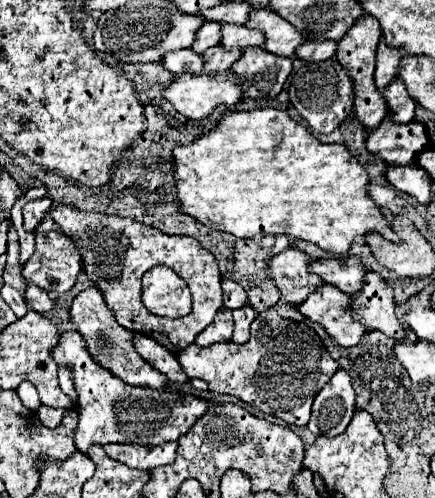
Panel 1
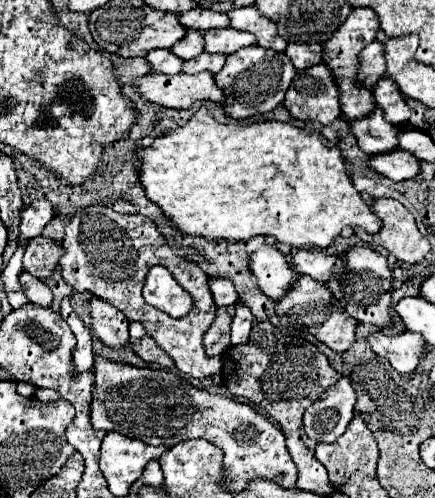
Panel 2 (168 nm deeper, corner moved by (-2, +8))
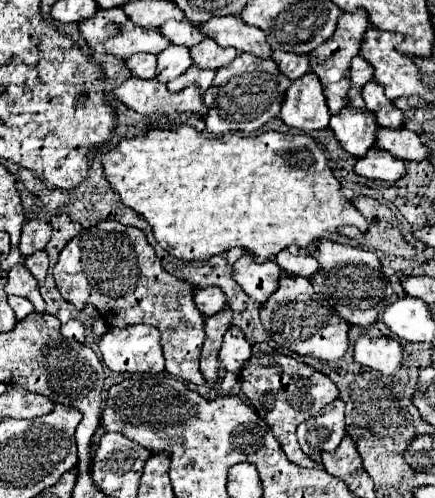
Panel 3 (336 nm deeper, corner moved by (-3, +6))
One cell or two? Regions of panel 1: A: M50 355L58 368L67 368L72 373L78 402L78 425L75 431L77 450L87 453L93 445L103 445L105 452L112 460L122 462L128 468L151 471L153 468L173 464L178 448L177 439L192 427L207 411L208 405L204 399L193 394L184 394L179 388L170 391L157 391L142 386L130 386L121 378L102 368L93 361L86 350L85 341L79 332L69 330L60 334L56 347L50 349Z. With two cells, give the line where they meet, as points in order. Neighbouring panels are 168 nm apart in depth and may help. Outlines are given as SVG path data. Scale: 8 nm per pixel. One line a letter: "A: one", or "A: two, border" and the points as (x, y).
A: two, border (175, 441), (170, 440), (159, 444), (110, 442), (103, 445)

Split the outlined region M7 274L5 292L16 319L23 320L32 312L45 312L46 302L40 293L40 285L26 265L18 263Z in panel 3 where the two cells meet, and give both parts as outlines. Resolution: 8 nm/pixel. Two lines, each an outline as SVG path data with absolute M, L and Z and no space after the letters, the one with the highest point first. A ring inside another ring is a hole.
M16 264L7 272L6 295L23 296L34 305L35 312L45 312L46 302L40 293L38 281L32 277L25 264Z
M7 295L7 297L8 303L12 307L12 311L16 315L17 320L23 320L28 314L35 312L34 305L32 305L32 302L28 298L13 295Z

